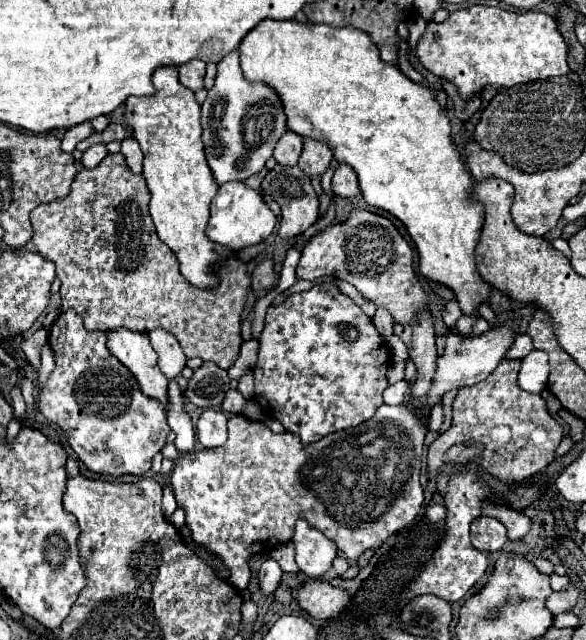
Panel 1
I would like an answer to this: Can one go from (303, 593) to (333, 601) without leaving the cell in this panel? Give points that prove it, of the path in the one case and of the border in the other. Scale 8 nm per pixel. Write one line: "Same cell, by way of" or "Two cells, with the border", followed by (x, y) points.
Same cell, by way of (329, 590), (336, 600)

